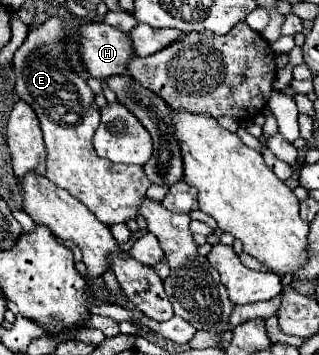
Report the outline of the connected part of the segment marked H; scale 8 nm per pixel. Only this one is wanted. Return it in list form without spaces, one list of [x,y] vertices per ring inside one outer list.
[[[90,22],[80,28],[80,54],[86,70],[96,78],[124,74],[128,62],[136,56],[128,34],[106,26],[106,22]]]

